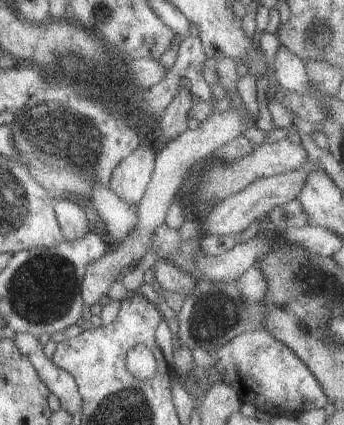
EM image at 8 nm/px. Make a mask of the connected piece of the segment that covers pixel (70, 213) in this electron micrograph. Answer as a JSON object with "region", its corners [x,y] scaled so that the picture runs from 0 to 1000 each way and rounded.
{"region":[[[154,466],[154,499],[172,527],[183,565],[224,565],[259,546],[259,518],[247,513],[241,489],[230,489],[206,471],[160,471]]]}

